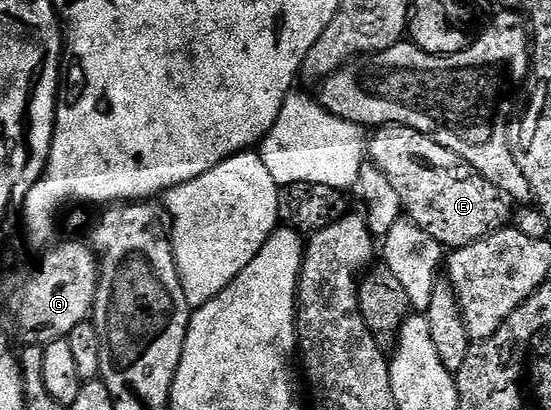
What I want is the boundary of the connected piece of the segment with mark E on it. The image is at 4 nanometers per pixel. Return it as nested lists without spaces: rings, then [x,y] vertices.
[[[396,125],[376,128],[367,143],[367,159],[377,166],[383,173],[383,177],[387,177],[387,181],[391,183],[391,189],[399,193],[401,210],[408,220],[419,229],[425,230],[445,249],[471,245],[491,233],[500,231],[510,222],[511,203],[506,196],[502,195],[499,188],[491,185],[470,163],[463,161],[463,157],[451,153],[451,149],[443,149],[443,145],[431,141],[431,137],[415,129]]]

